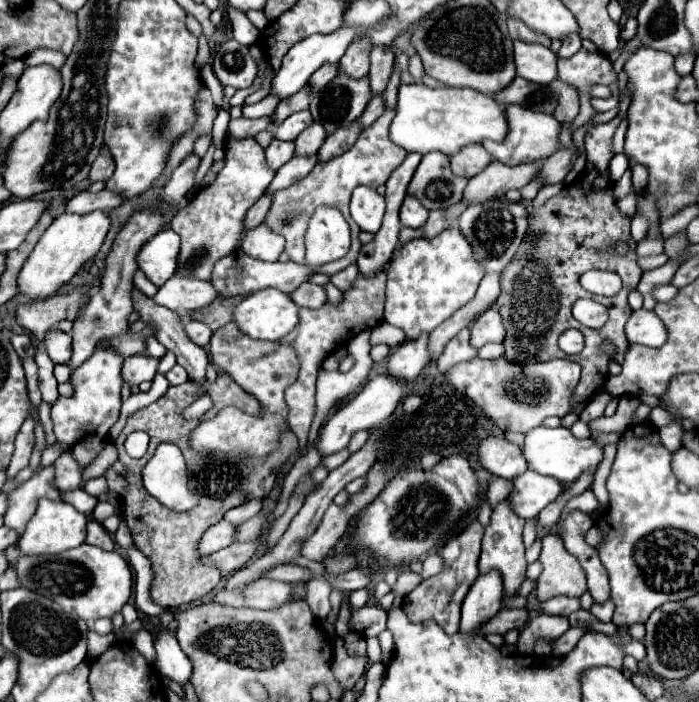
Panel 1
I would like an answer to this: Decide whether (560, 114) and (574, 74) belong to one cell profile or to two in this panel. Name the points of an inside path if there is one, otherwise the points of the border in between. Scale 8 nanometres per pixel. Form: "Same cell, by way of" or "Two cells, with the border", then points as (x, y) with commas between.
Two cells, with the border (557, 79), (560, 79), (561, 83), (569, 84), (569, 87), (574, 87), (577, 90), (577, 95), (579, 96), (580, 111), (578, 117), (572, 123)

